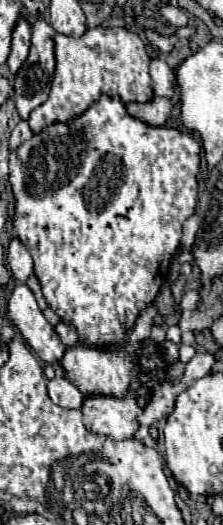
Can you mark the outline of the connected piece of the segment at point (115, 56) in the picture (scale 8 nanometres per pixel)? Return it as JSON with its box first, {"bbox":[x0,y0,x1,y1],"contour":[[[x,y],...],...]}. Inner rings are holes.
{"bbox":[28,28,154,132],"contour":[[[88,28],[80,38],[56,34],[56,72],[48,100],[32,110],[28,124],[32,132],[42,132],[48,124],[68,124],[76,116],[84,114],[98,96],[106,94],[120,98],[122,104],[150,102],[154,98],[152,80],[148,74],[150,58],[144,50],[142,38],[126,28]]]}

